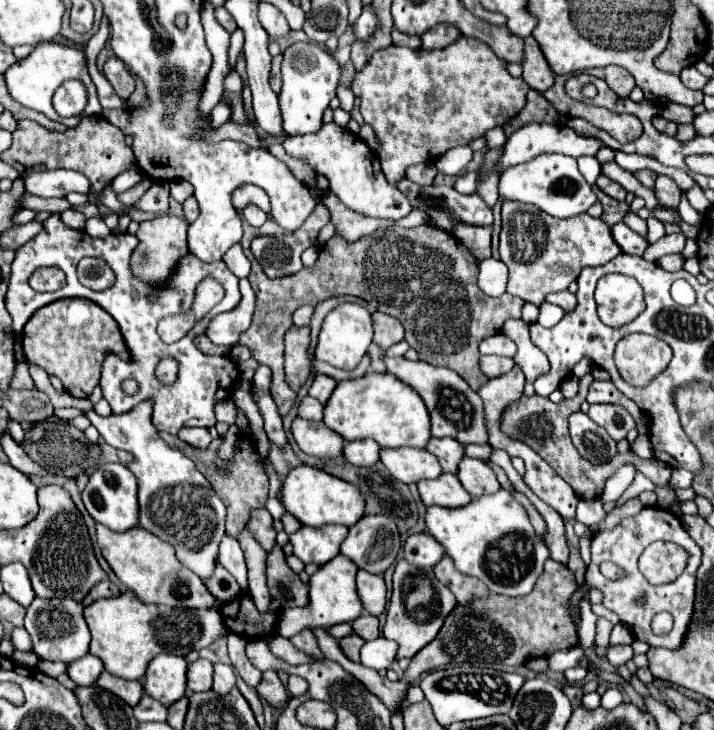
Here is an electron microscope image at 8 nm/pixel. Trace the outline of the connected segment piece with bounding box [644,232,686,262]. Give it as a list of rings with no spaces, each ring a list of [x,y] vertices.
[[[678,232],[678,234],[674,234],[674,236],[664,236],[664,238],[660,238],[658,242],[654,242],[654,244],[644,252],[644,258],[654,262],[654,260],[658,260],[658,258],[664,256],[664,254],[682,252],[684,240],[686,240],[686,236],[684,236],[682,232]]]

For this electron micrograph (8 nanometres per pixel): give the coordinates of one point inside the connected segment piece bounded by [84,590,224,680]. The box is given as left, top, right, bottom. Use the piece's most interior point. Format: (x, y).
(126, 634)

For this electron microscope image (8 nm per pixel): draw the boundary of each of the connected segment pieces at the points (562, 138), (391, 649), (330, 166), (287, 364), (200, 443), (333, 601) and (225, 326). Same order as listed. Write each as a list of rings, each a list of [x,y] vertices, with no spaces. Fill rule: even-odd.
[[[526,124],[520,130],[516,130],[508,142],[506,142],[506,150],[504,156],[500,158],[500,166],[498,172],[508,168],[508,164],[520,164],[520,162],[528,162],[540,154],[546,152],[556,152],[556,154],[564,154],[564,156],[572,156],[572,158],[580,158],[580,156],[596,156],[596,152],[602,148],[604,144],[596,138],[584,138],[580,134],[576,134],[572,128],[568,128],[566,124]]]
[[[380,636],[376,640],[370,640],[362,646],[360,650],[360,656],[362,656],[362,664],[366,668],[372,668],[372,670],[386,670],[394,656],[396,656],[396,642]]]
[[[330,122],[312,136],[288,136],[284,140],[284,150],[290,156],[308,162],[316,174],[326,176],[330,180],[330,190],[340,202],[364,216],[400,220],[412,210],[406,196],[386,182],[376,152],[344,126]]]
[[[292,326],[284,336],[284,370],[288,386],[298,392],[310,374],[310,360],[306,356],[310,344],[308,326]]]
[[[184,428],[178,432],[178,438],[192,444],[194,448],[208,448],[208,444],[212,442],[210,432],[206,428]]]
[[[338,554],[334,560],[328,564],[320,566],[316,574],[310,576],[308,584],[308,604],[302,608],[286,608],[280,612],[278,622],[276,622],[276,632],[284,638],[292,638],[302,630],[314,630],[314,628],[330,628],[334,624],[342,622],[352,622],[362,614],[362,604],[356,594],[356,564],[348,560],[346,556]]]
[[[248,278],[239,281],[239,289],[242,295],[239,304],[224,312],[218,314],[216,318],[210,320],[206,336],[214,344],[236,344],[238,336],[250,326],[252,314],[254,314],[254,292]]]

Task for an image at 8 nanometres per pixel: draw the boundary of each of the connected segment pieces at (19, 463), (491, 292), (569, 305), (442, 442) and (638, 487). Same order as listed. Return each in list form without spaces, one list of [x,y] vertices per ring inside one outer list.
[[[4,434],[4,436],[2,436],[2,448],[4,448],[10,464],[12,464],[14,468],[18,468],[20,472],[24,472],[26,476],[34,476],[34,474],[36,474],[36,476],[48,476],[48,474],[50,474],[46,468],[40,468],[38,464],[34,464],[34,462],[28,458],[28,454],[12,440],[10,434]]]
[[[488,258],[480,262],[480,276],[478,286],[486,296],[502,296],[506,292],[508,270],[500,260]]]
[[[568,290],[548,294],[548,296],[546,296],[546,300],[548,300],[548,302],[552,302],[552,304],[562,306],[562,308],[564,308],[564,312],[568,312],[568,310],[572,310],[572,308],[576,306],[576,296],[574,296],[572,292],[568,292]]]
[[[430,438],[426,450],[438,458],[444,472],[452,472],[452,474],[456,474],[458,462],[464,456],[462,446],[456,440],[448,440],[448,438]]]
[[[640,471],[636,472],[633,483],[627,488],[617,501],[617,507],[621,506],[630,498],[638,497],[644,491],[654,491],[655,485]]]

